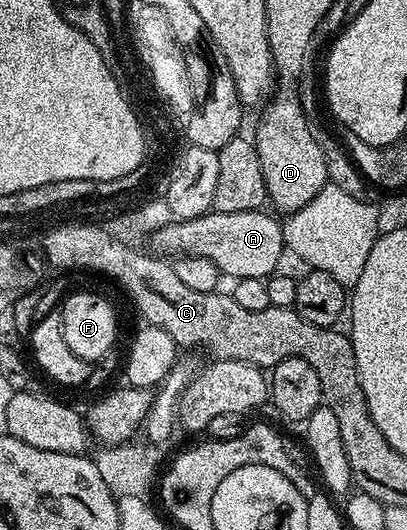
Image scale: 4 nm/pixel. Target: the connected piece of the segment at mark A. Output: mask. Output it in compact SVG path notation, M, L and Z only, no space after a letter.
M211 211L205 216L190 218L173 222L162 228L158 234L160 243L165 247L178 248L185 256L201 256L210 258L210 262L216 264L216 269L220 271L221 277L228 278L232 276L233 281L242 278L258 278L263 280L276 272L278 260L285 250L284 229L281 221L275 215L267 216L267 211L243 212L242 214L226 214L225 212Z

